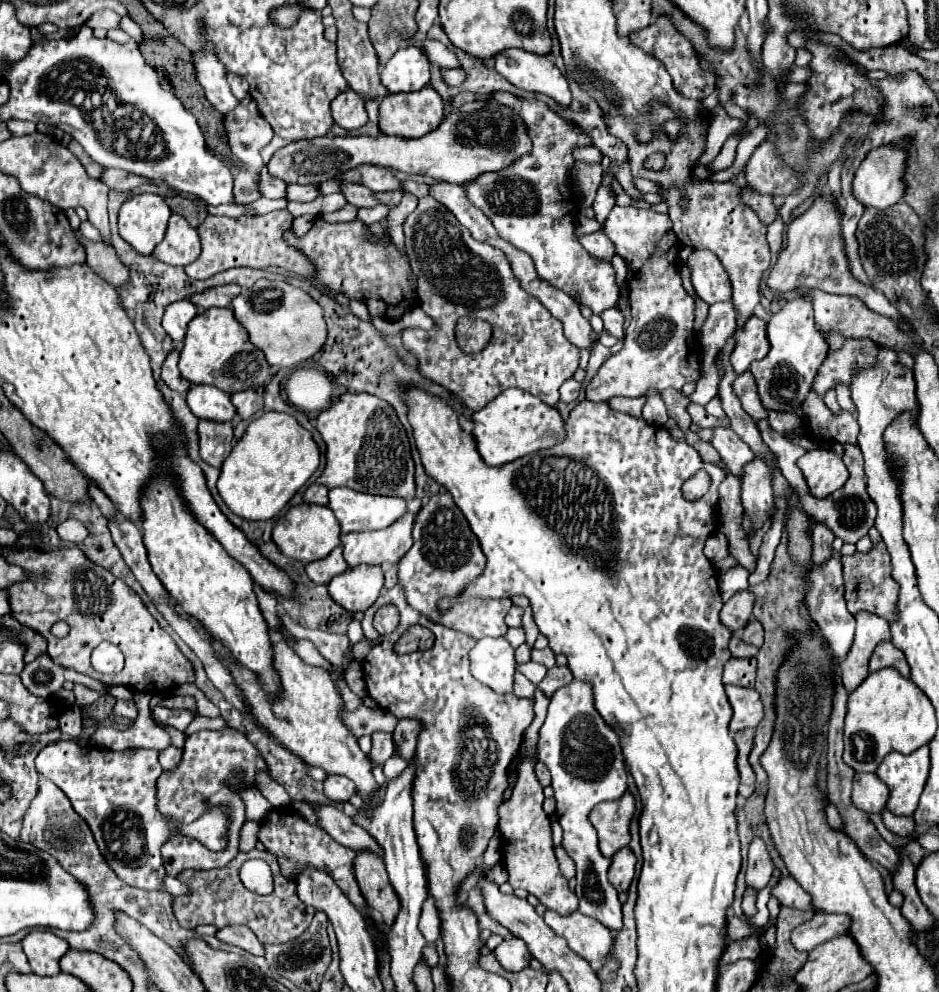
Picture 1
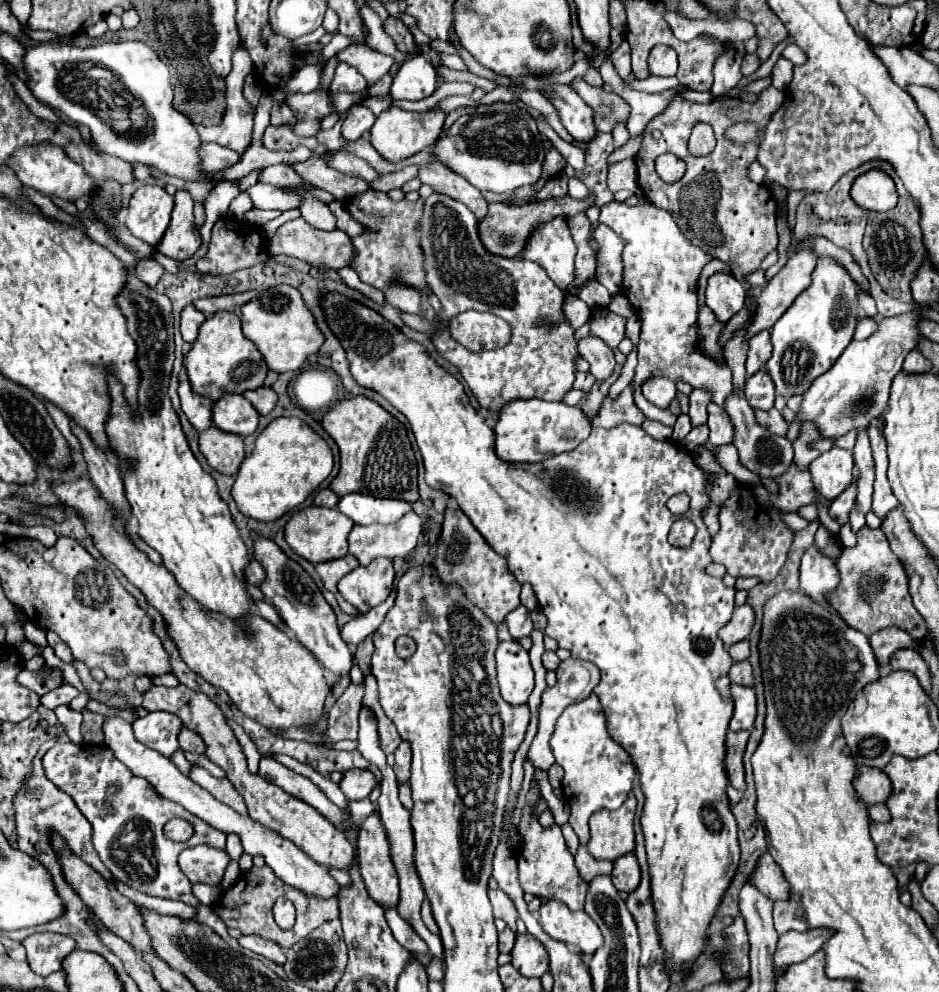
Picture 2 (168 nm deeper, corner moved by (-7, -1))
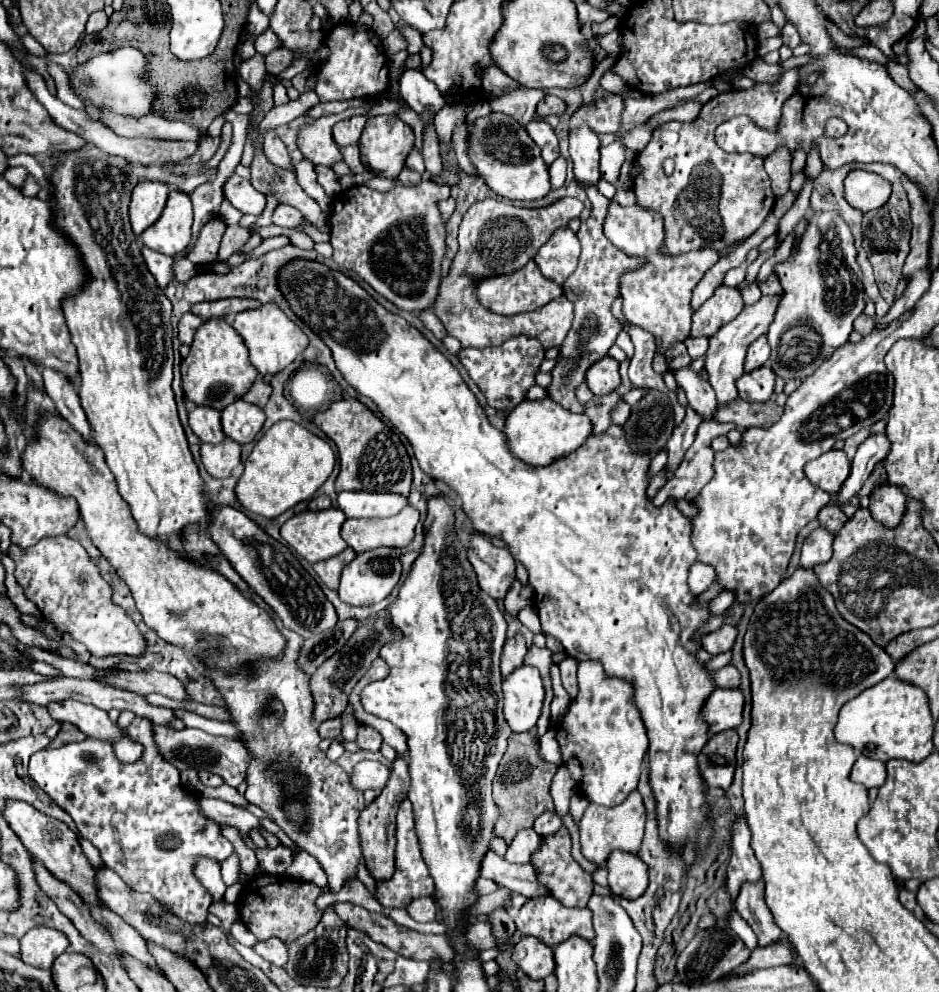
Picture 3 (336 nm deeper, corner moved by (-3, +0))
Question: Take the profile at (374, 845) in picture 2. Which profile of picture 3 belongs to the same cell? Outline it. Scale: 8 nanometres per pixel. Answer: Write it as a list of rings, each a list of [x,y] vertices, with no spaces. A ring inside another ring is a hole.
[[[396,758],[392,762],[392,772],[390,778],[384,786],[384,790],[380,792],[380,796],[370,802],[360,818],[358,818],[358,834],[360,834],[360,848],[362,848],[362,856],[366,862],[368,872],[374,876],[376,882],[388,882],[394,874],[394,848],[396,848],[396,810],[400,806],[400,802],[406,798],[410,786],[410,776],[408,776],[408,766],[404,758]]]

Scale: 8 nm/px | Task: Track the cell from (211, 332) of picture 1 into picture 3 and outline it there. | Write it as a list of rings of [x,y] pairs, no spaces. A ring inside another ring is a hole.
[[[206,320],[194,334],[190,354],[182,360],[182,388],[192,404],[214,406],[224,410],[236,398],[242,398],[258,378],[258,370],[248,358],[248,346],[244,338],[224,320]]]

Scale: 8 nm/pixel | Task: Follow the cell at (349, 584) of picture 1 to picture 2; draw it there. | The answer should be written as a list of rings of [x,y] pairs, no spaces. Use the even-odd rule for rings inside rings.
[[[378,557],[370,565],[360,565],[342,583],[338,583],[340,595],[354,605],[360,613],[366,613],[374,605],[386,601],[392,591],[396,571],[390,559]]]

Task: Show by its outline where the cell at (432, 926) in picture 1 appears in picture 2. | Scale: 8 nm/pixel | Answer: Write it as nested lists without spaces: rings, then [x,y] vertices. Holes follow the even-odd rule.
[[[428,899],[422,903],[422,919],[424,919],[426,927],[428,927],[432,933],[438,933],[438,927],[436,927],[434,917],[432,917],[432,909],[430,909],[430,901],[428,901]]]

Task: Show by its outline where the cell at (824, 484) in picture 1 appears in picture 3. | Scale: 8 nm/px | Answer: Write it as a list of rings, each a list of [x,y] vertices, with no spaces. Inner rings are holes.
[[[828,450],[820,458],[808,462],[804,466],[804,472],[814,486],[818,486],[818,488],[826,490],[830,496],[834,496],[840,490],[840,486],[844,484],[844,480],[848,478],[850,462],[848,462],[844,450]]]

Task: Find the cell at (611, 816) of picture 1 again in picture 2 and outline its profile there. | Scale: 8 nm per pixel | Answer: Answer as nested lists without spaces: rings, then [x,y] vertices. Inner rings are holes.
[[[630,793],[626,803],[616,811],[596,811],[590,817],[588,853],[594,859],[614,861],[624,853],[634,851],[634,815],[636,797]]]

